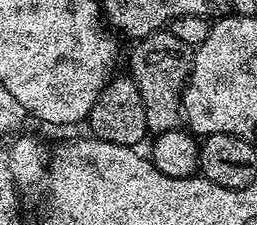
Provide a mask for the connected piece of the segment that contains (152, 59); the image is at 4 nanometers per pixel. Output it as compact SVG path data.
M169 31L151 33L138 38L131 53L129 75L141 91L141 107L145 107L145 123L152 134L180 128L183 121L183 87L191 73L192 50Z

